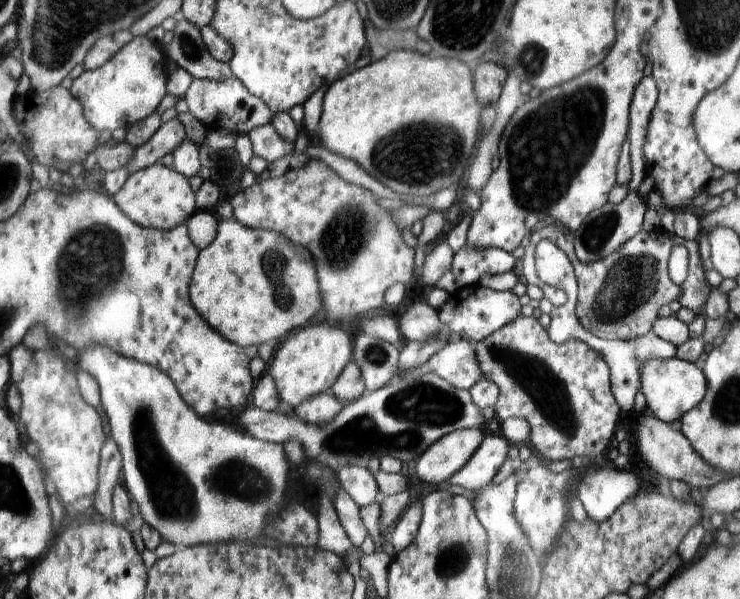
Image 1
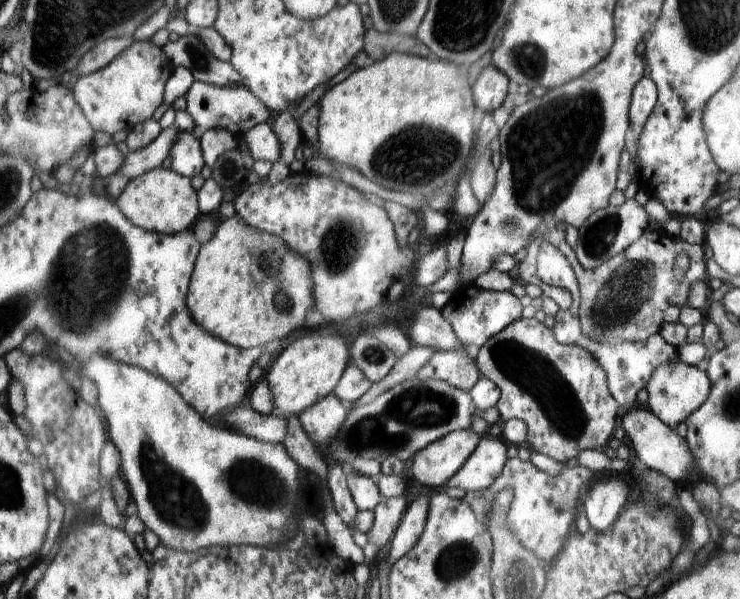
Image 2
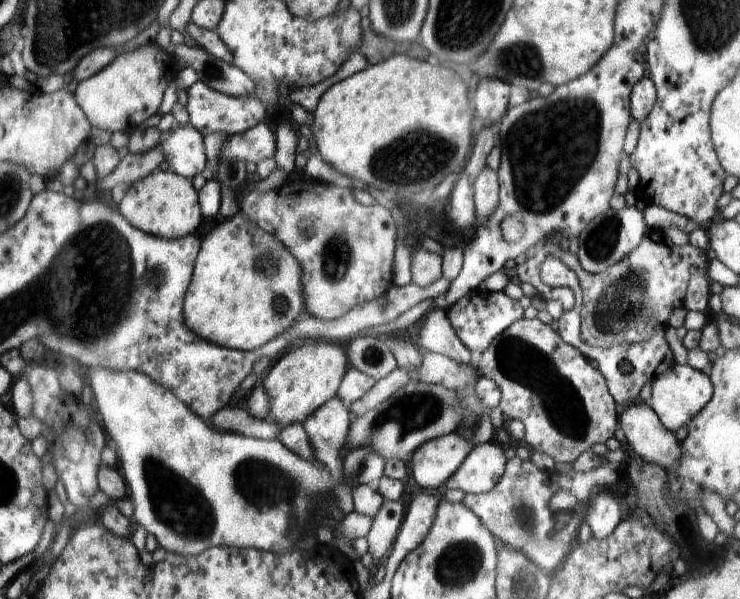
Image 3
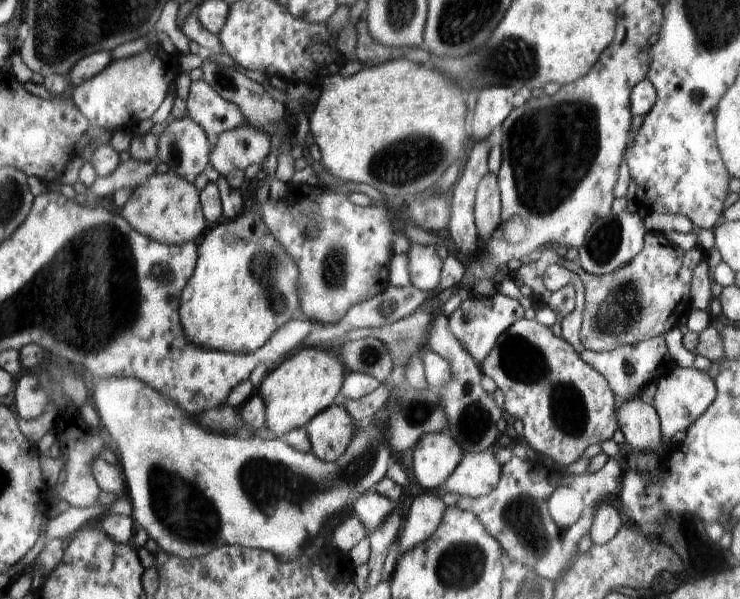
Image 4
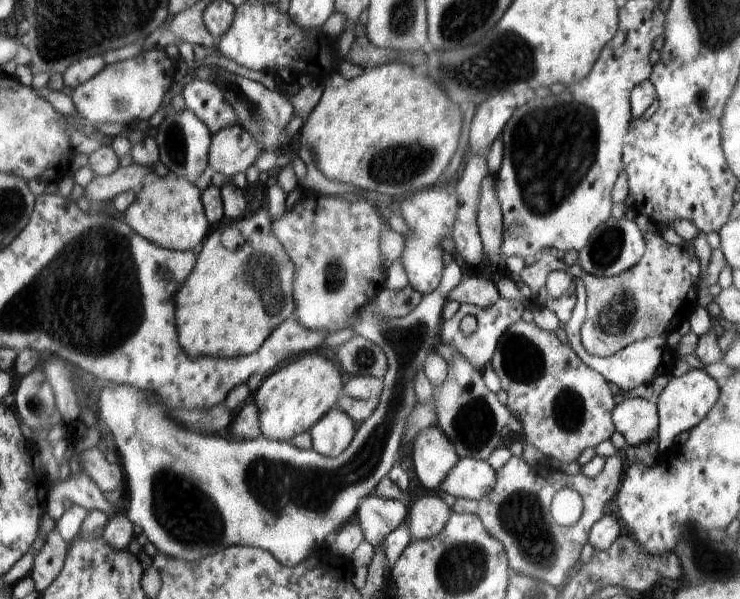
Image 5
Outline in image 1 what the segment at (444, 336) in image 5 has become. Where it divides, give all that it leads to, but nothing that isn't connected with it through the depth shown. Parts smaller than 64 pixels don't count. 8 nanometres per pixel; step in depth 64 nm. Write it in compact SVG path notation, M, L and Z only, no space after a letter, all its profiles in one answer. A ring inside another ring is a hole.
M476 284L450 295L447 303L438 312L440 320L454 337L468 340L474 345L514 321L520 314L520 302L512 291L495 291Z

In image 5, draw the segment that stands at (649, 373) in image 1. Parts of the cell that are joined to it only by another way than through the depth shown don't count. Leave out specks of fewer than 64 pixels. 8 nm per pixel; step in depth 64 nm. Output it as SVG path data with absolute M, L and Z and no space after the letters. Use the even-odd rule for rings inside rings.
M691 369L684 376L672 375L658 396L659 451L670 449L676 436L695 429L704 418L707 418L719 401L722 393L719 386L720 383L711 378L705 369Z

